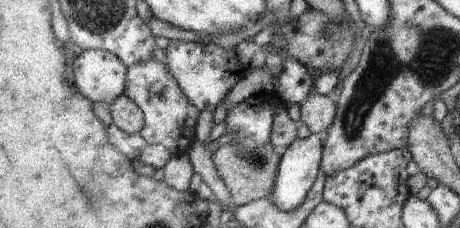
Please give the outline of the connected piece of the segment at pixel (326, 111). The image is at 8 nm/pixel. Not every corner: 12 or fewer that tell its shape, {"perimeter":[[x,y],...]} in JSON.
{"perimeter":[[313,95],[302,108],[302,121],[325,136],[336,115],[336,103]]}

